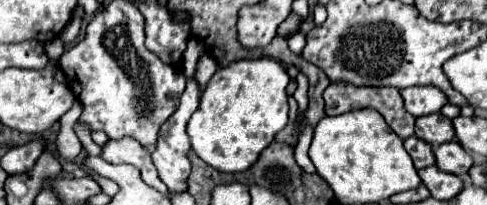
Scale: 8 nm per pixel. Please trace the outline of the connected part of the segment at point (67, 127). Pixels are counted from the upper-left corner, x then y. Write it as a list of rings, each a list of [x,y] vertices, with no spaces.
[[[73,103],[72,108],[65,113],[60,119],[60,130],[57,134],[55,145],[57,153],[65,159],[77,159],[81,155],[81,141],[77,139],[77,135],[73,133],[73,125],[75,121],[81,117],[81,103]]]

